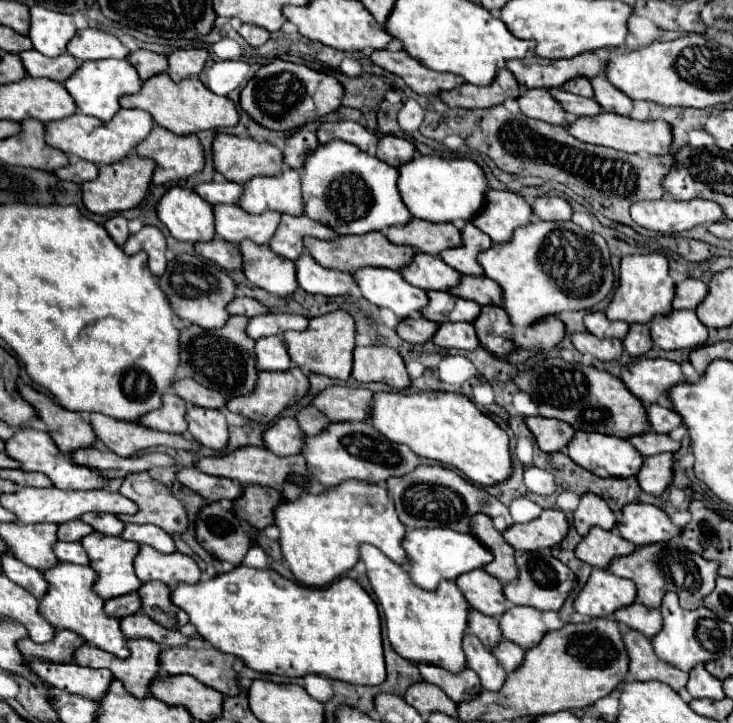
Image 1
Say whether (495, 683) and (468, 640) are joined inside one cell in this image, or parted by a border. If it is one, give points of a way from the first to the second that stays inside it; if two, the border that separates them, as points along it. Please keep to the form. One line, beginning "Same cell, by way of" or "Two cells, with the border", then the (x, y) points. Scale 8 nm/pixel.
Same cell, by way of (489, 671), (473, 655)

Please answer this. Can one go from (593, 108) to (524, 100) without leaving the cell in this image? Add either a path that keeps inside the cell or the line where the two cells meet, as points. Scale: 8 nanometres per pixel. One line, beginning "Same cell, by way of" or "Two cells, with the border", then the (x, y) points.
Two cells, with the border (549, 90), (551, 97), (554, 97), (555, 101), (558, 101), (559, 105), (561, 105), (561, 107), (565, 110), (566, 118), (568, 119), (568, 124)

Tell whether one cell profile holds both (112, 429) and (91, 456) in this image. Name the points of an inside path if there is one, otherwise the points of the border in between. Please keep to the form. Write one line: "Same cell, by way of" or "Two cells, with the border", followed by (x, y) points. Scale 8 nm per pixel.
Two cells, with the border (97, 445), (107, 448), (109, 451), (114, 451), (121, 457), (132, 457), (143, 451), (149, 451)

